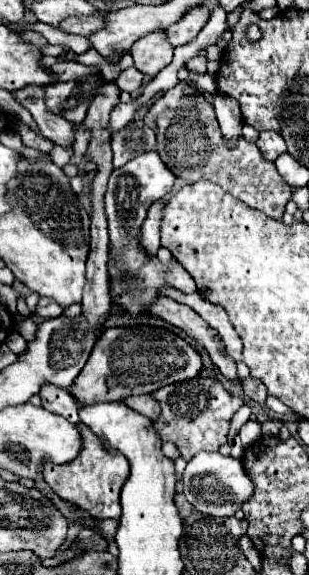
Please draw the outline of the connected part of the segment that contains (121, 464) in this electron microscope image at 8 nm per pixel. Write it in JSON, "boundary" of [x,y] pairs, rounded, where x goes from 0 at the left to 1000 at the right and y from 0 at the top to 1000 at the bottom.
{"boundary":[[[252,737],[252,744],[272,765],[272,783],[252,790],[246,803],[207,810],[181,810],[168,803],[142,807],[142,835],[194,866],[278,887],[298,901],[388,904],[388,852],[421,824],[421,807],[395,790],[356,790],[350,783],[337,786],[330,765],[311,762],[298,748],[265,737]]]}

